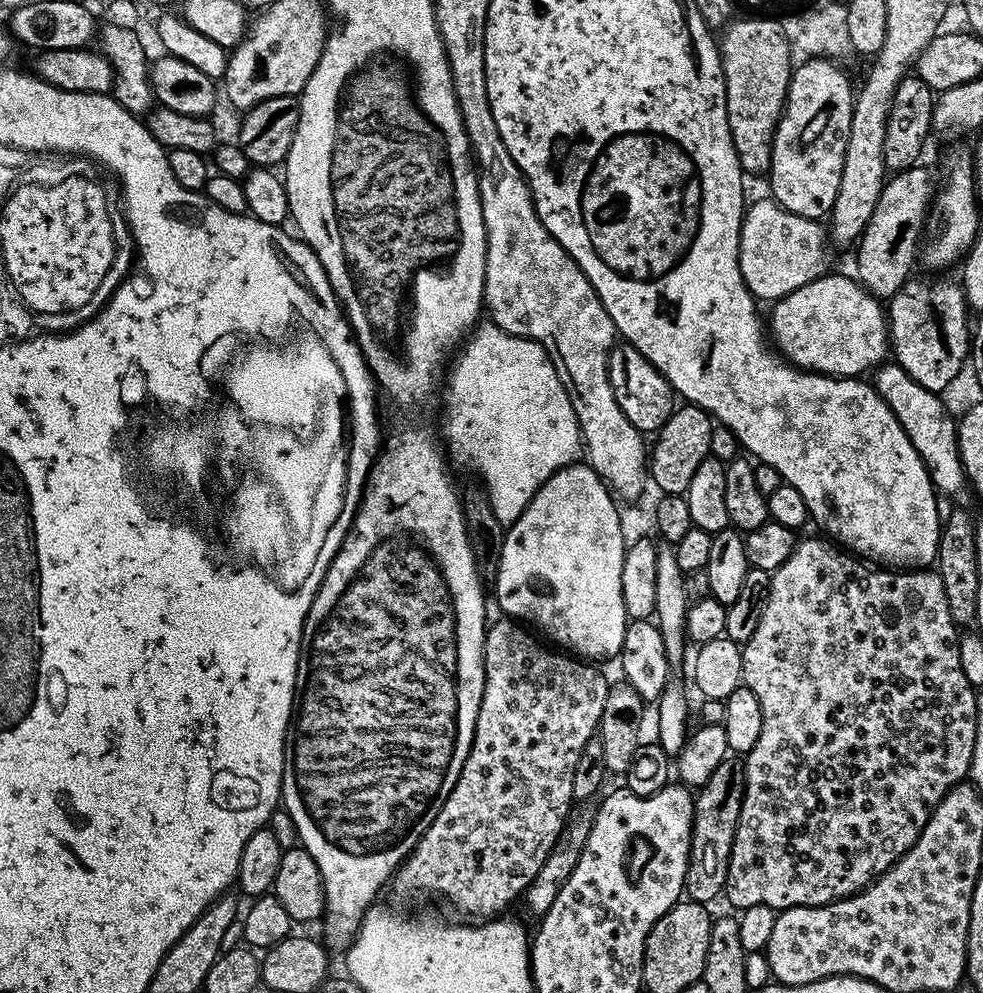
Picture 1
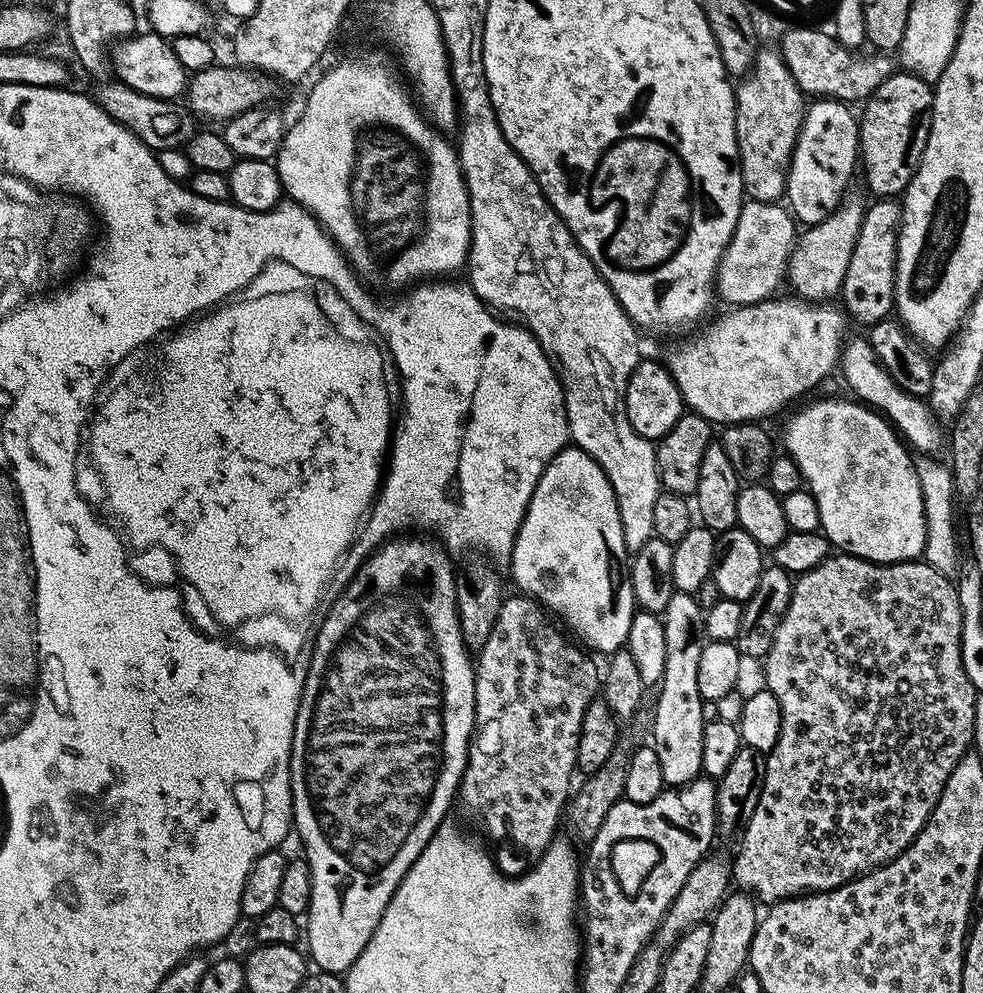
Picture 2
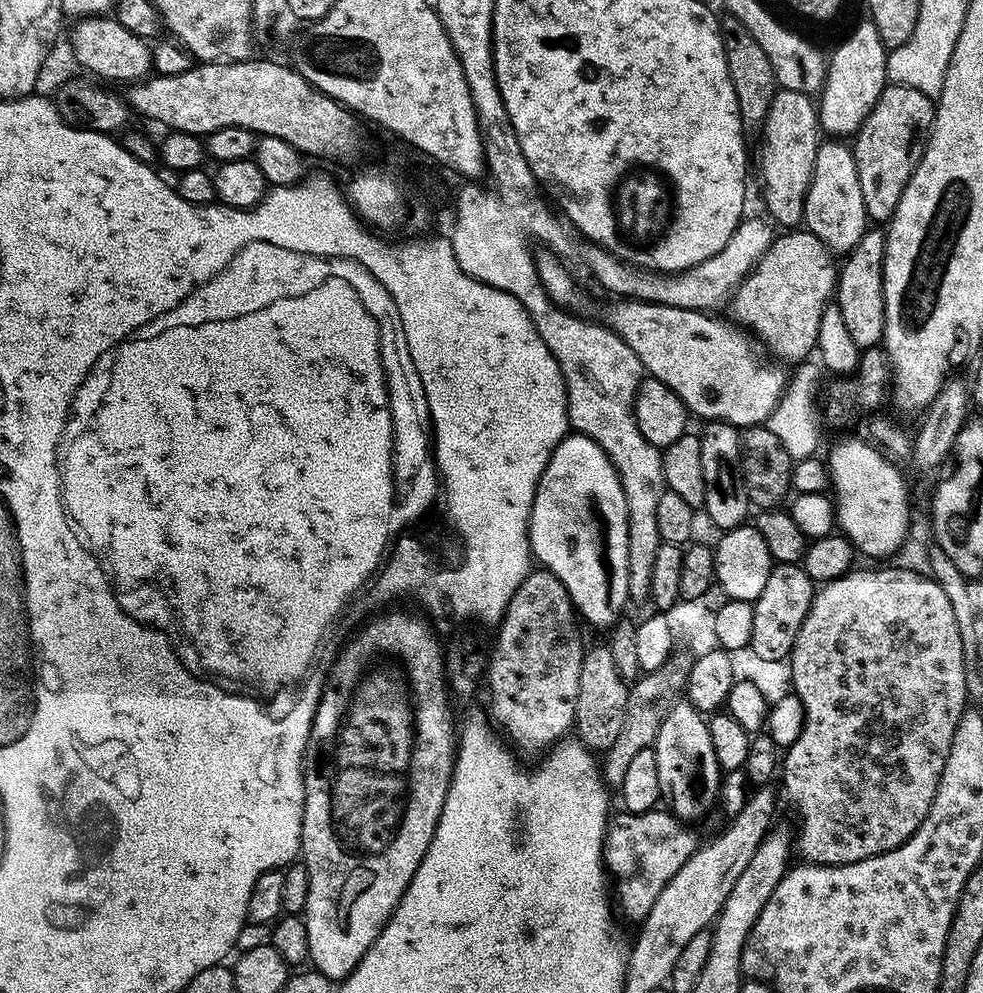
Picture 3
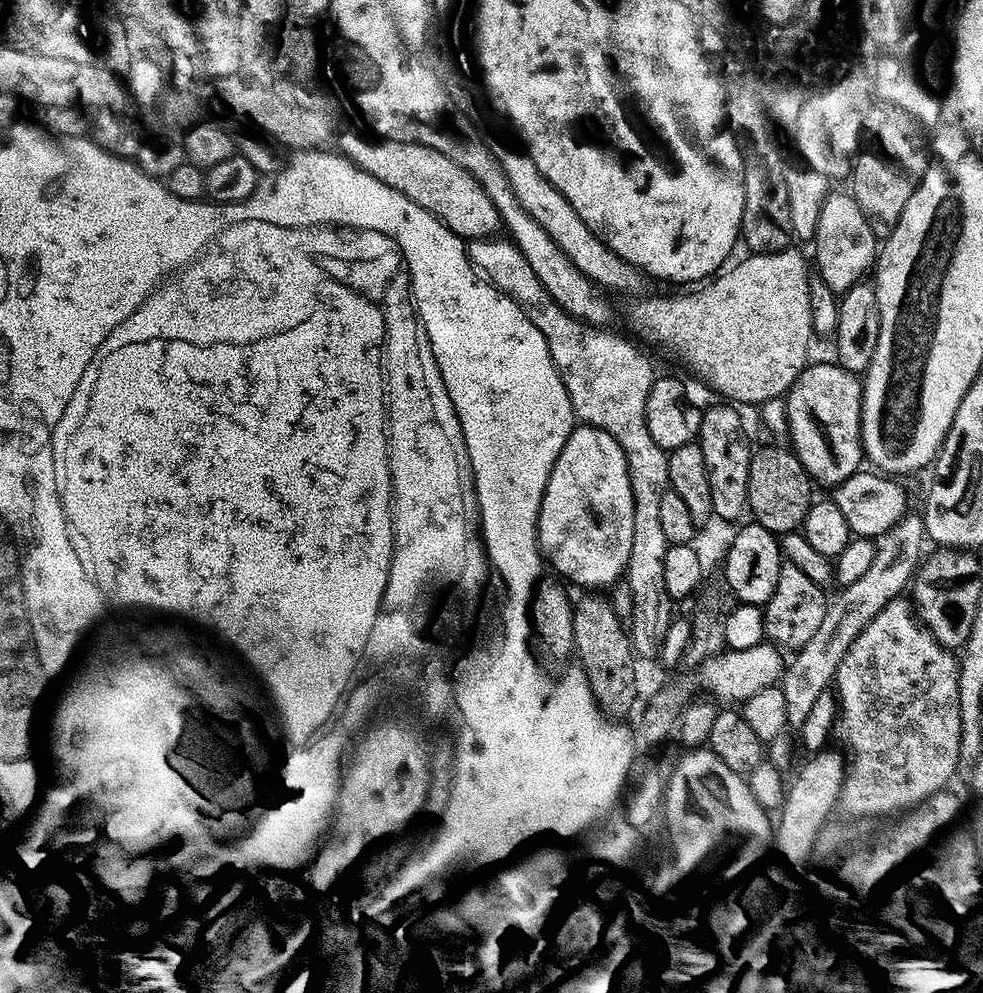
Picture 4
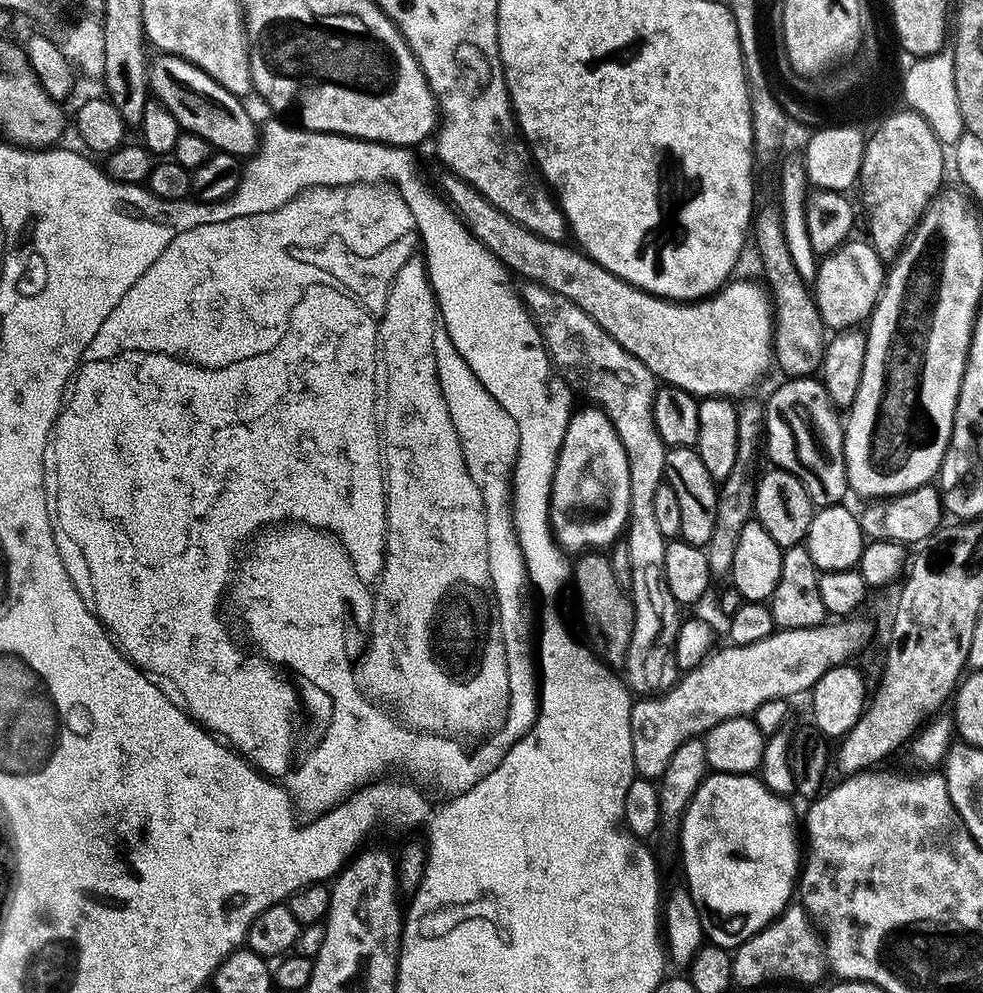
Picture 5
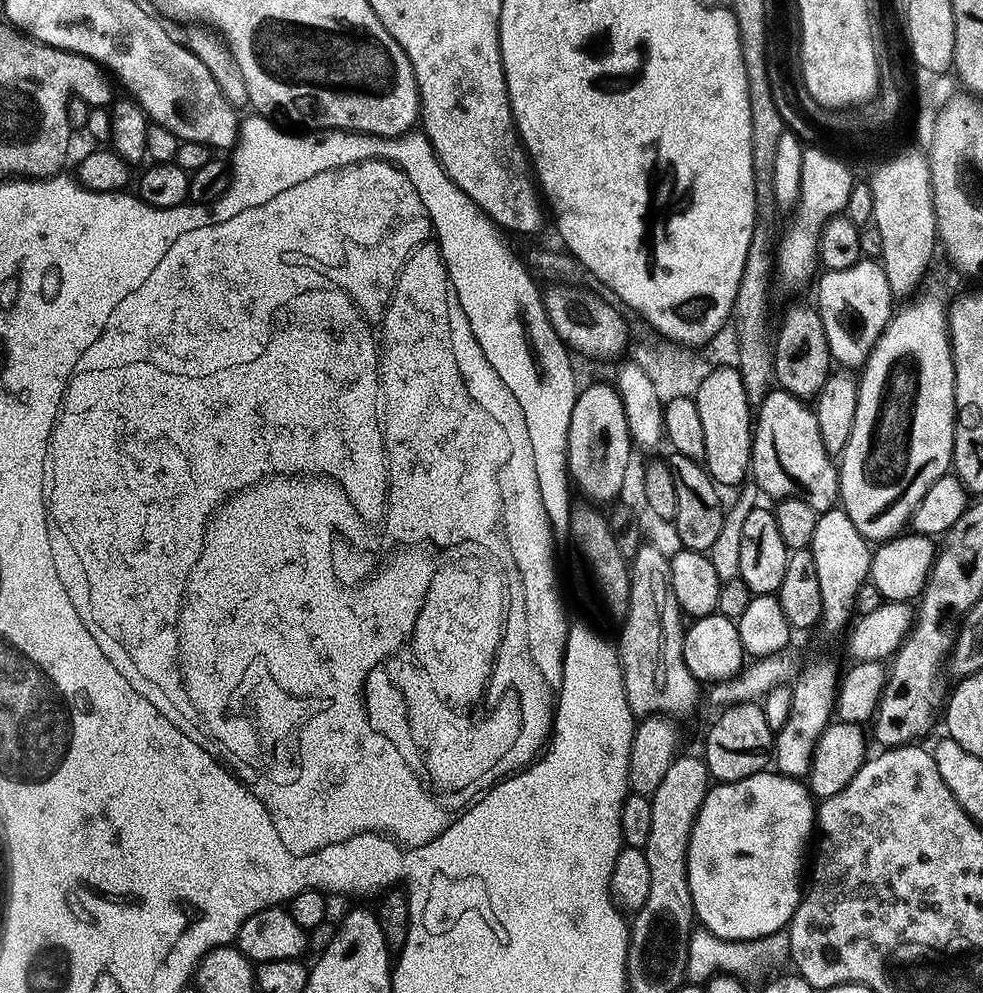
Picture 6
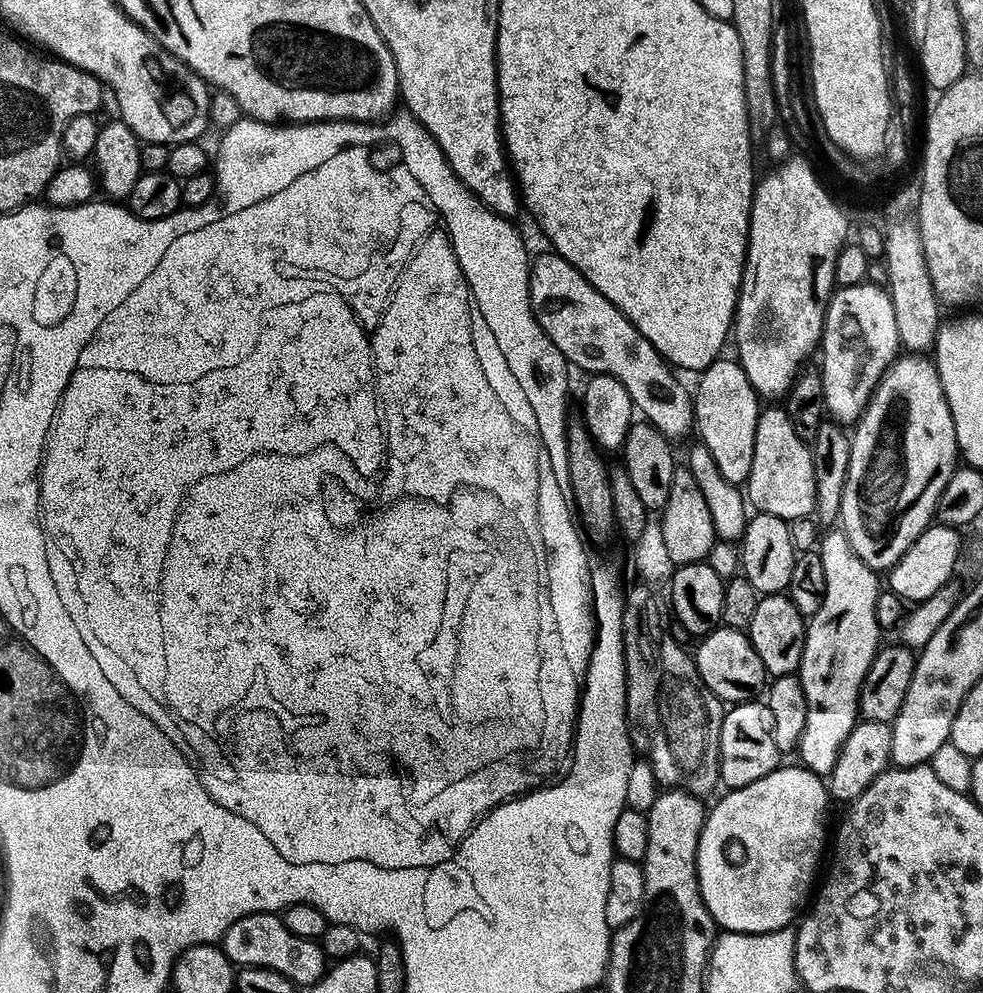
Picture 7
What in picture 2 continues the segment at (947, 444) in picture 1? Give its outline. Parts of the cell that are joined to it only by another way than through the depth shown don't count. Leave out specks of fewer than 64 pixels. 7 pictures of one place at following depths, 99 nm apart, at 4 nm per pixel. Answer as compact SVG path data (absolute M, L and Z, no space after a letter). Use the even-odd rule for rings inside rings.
M851 338L843 345L840 355L839 369L843 374L852 393L861 403L867 404L882 413L901 434L901 437L921 455L937 455L943 451L946 444L946 432L943 425L930 409L929 403L923 398L909 394L902 390L889 372L882 366L879 358L874 354L873 346L869 341L860 338Z

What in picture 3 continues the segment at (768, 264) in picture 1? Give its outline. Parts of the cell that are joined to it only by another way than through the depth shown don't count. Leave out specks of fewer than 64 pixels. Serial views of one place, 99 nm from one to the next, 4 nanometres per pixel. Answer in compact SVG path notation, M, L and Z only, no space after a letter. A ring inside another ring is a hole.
M741 219L734 234L726 242L726 246L722 246L722 250L718 250L718 254L714 254L703 260L702 263L682 272L661 274L655 270L637 270L631 263L621 259L619 255L616 257L616 254L613 254L609 249L594 243L587 245L588 249L584 252L584 260L588 263L593 278L606 291L613 292L613 297L639 298L642 301L652 301L655 304L669 304L672 308L716 310L714 308L718 307L723 300L725 303L740 287L744 277L755 269L758 261L768 253L768 247L774 239L773 225L767 219L764 219L765 221L748 219Z

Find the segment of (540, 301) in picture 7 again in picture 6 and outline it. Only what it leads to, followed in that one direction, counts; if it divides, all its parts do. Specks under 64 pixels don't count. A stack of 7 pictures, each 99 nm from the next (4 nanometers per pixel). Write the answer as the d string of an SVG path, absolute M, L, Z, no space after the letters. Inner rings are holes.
M556 282L545 287L542 292L542 303L548 315L546 322L554 326L557 341L564 346L569 344L573 353L585 352L586 355L597 356L600 360L615 361L623 357L630 348L627 322L602 297L572 287L576 286L568 282Z

